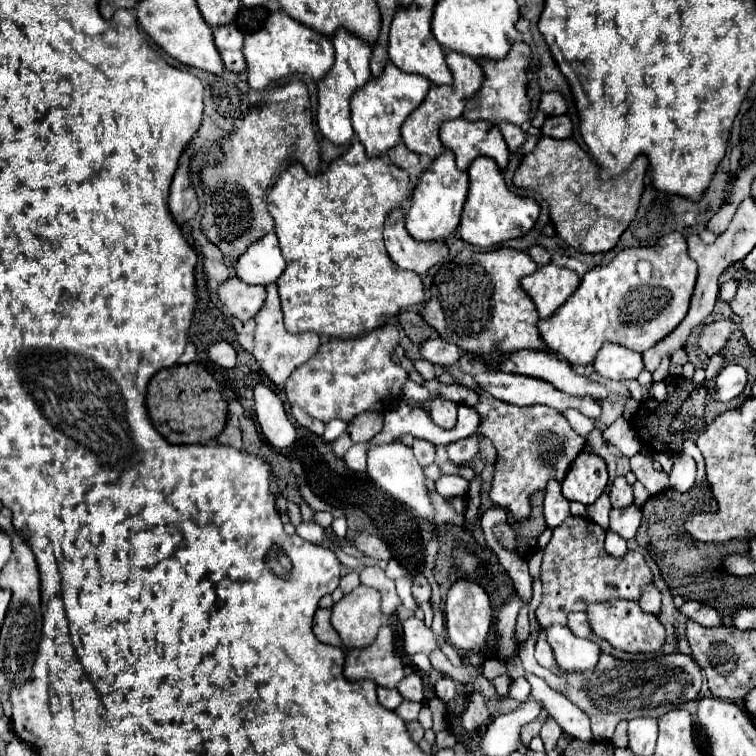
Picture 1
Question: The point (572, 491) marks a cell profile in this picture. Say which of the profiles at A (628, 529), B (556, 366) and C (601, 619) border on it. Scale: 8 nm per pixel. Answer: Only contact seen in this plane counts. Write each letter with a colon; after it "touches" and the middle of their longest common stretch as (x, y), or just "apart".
A: apart
B: apart
C: apart

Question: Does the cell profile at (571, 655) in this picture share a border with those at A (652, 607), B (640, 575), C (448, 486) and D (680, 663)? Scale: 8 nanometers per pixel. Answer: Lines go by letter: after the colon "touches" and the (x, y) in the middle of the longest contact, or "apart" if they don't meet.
A: apart
B: touches (556, 625)
C: apart
D: touches (583, 673)

